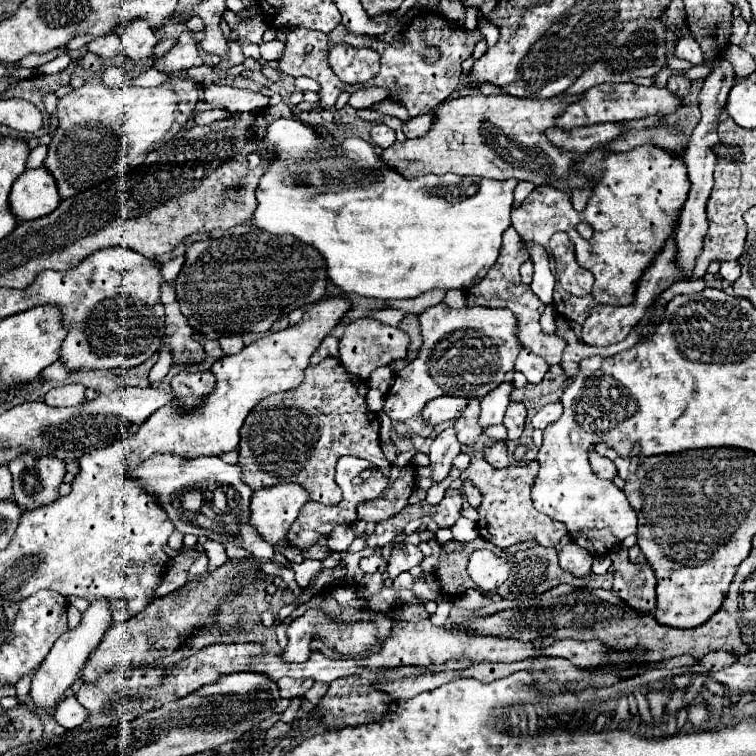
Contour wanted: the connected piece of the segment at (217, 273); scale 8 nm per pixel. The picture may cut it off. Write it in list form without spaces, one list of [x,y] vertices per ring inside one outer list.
[[[255,229],[245,235],[205,239],[189,245],[185,251],[183,269],[175,279],[175,293],[181,313],[187,317],[191,329],[207,339],[219,339],[223,335],[237,333],[267,333],[281,315],[323,299],[327,293],[327,283],[327,265],[315,247],[291,235],[271,235],[267,231]]]

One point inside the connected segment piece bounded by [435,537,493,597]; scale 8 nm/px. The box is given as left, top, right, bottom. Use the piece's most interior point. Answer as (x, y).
(452, 572)

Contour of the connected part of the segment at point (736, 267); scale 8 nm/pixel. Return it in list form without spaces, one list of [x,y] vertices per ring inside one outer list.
[[[725,261],[725,263],[721,263],[721,271],[719,273],[721,273],[721,277],[725,281],[735,283],[739,279],[739,275],[741,275],[741,265],[739,265],[739,261]]]

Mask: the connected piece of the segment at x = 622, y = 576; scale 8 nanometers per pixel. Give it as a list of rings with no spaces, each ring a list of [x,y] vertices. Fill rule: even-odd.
[[[615,547],[609,555],[615,567],[613,591],[637,613],[647,615],[655,611],[655,573],[649,565],[631,563],[625,547]]]

